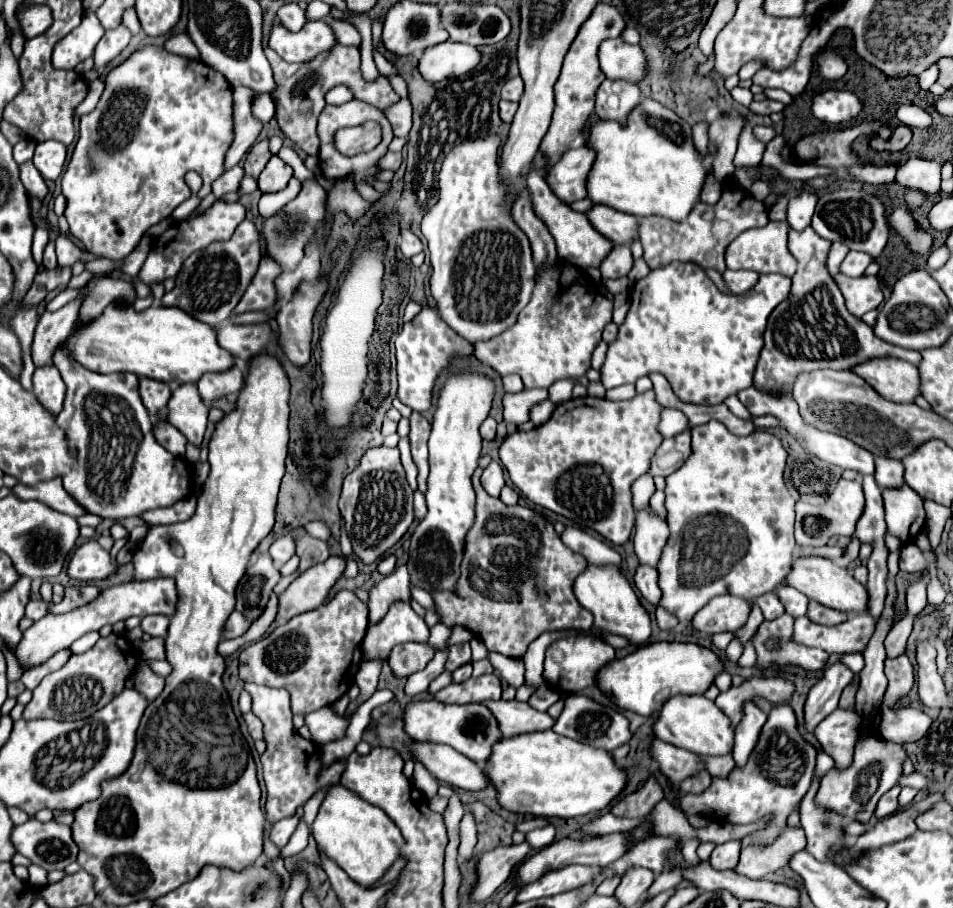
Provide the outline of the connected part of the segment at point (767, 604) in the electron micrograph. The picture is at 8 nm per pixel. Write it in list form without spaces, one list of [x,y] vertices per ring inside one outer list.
[[[774,591],[760,595],[756,599],[756,605],[762,609],[766,621],[772,621],[772,619],[784,615],[784,607],[782,607],[782,603],[780,603],[780,599],[778,599],[778,595]]]

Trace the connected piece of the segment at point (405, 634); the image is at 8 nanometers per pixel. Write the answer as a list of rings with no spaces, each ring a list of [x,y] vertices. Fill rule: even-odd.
[[[394,603],[386,617],[366,631],[362,647],[370,659],[388,657],[390,649],[400,643],[428,643],[430,629],[408,603]]]

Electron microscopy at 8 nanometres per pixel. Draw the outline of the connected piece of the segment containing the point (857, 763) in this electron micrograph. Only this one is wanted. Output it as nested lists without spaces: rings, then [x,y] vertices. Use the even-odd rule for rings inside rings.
[[[862,729],[856,739],[856,745],[854,745],[852,763],[846,769],[832,767],[822,777],[816,801],[820,801],[820,805],[824,805],[840,815],[868,823],[874,815],[878,799],[898,783],[898,779],[902,775],[902,765],[906,759],[908,759],[908,755],[906,755],[904,745],[892,743],[892,741],[880,737],[876,731],[872,733],[872,731]]]

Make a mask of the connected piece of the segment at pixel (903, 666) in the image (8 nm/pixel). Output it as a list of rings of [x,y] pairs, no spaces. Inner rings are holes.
[[[902,653],[898,657],[886,659],[884,673],[888,677],[888,687],[882,697],[882,705],[892,709],[896,703],[900,703],[912,691],[914,679],[916,679],[916,667],[914,667],[912,659],[908,657],[908,653]]]

